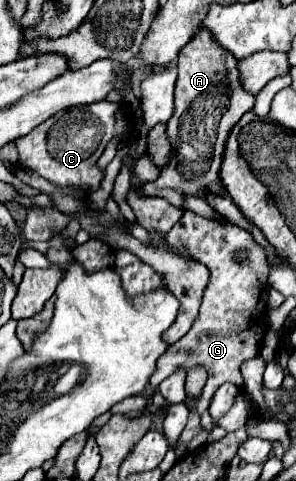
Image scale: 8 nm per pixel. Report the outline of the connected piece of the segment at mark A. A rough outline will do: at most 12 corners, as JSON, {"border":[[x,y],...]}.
{"border":[[200,29],[178,53],[172,161],[138,189],[182,207],[224,191],[228,129],[254,107]]}

